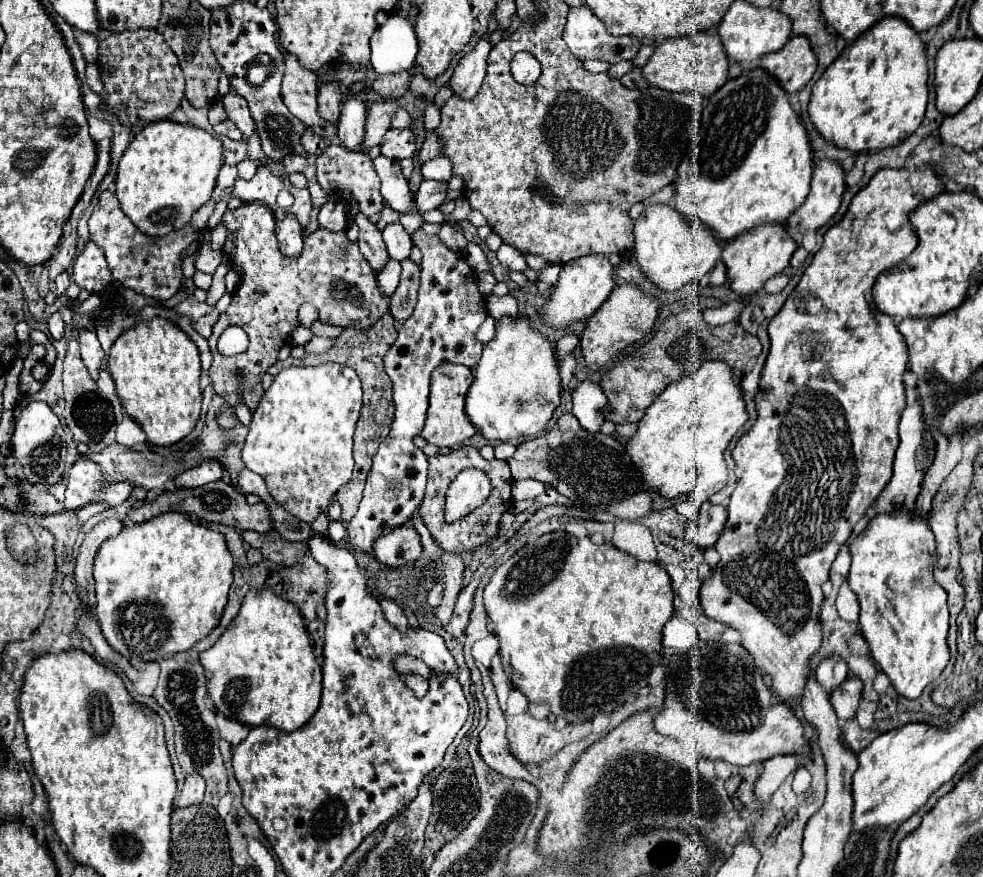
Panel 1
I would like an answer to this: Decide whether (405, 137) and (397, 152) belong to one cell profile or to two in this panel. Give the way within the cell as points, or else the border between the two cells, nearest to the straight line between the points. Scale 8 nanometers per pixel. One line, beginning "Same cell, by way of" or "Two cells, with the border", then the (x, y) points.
Same cell, by way of (393, 143)

